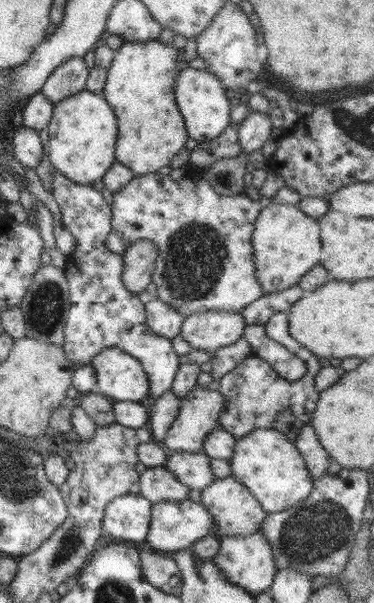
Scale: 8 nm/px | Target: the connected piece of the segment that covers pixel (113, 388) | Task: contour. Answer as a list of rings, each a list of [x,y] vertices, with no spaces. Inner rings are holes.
[[[106,346],[90,360],[90,364],[96,372],[98,393],[104,394],[116,402],[139,402],[149,396],[149,381],[146,372],[140,362],[135,357],[128,355],[123,349],[116,346]]]

